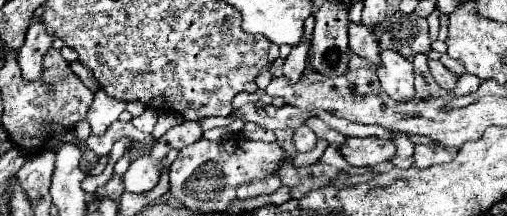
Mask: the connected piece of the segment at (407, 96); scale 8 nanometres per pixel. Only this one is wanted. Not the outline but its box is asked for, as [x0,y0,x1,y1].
[375,50,415,100]

